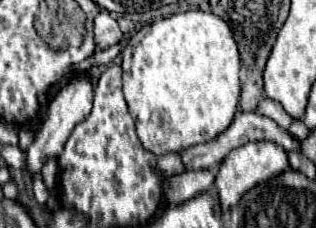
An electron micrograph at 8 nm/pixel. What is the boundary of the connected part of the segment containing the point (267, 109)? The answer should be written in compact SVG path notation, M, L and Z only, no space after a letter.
M265 99L263 103L259 103L257 113L271 117L273 121L277 121L283 129L289 129L293 123L293 117L289 117L289 113L285 113L285 109L281 109L281 105L277 105L277 101L273 99Z

